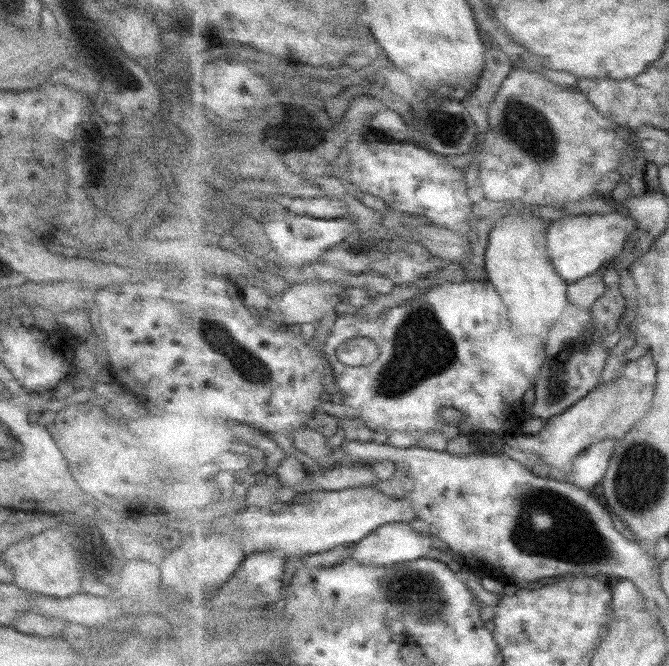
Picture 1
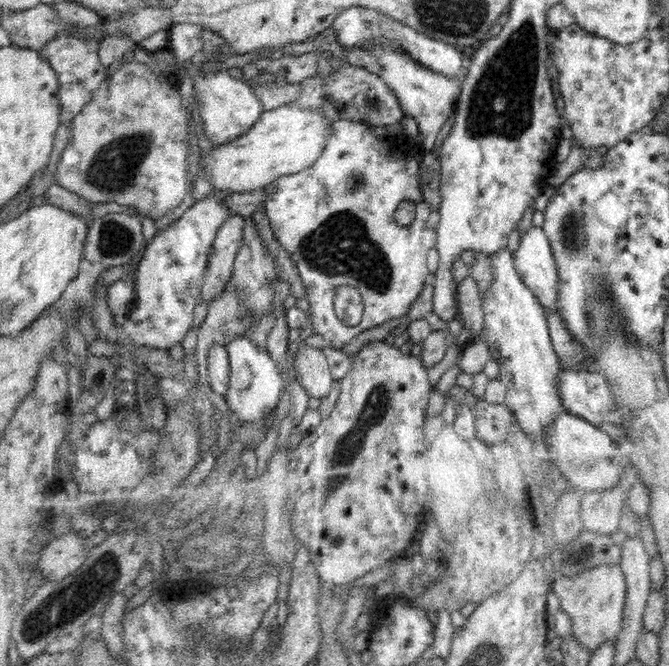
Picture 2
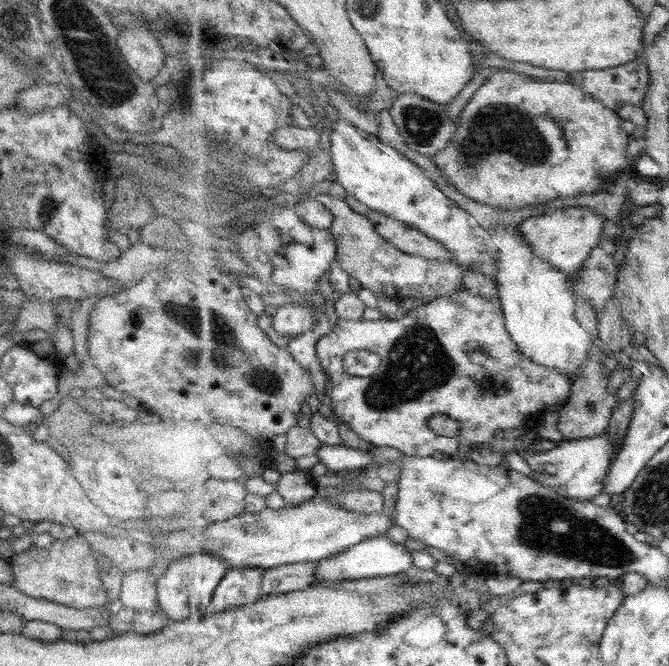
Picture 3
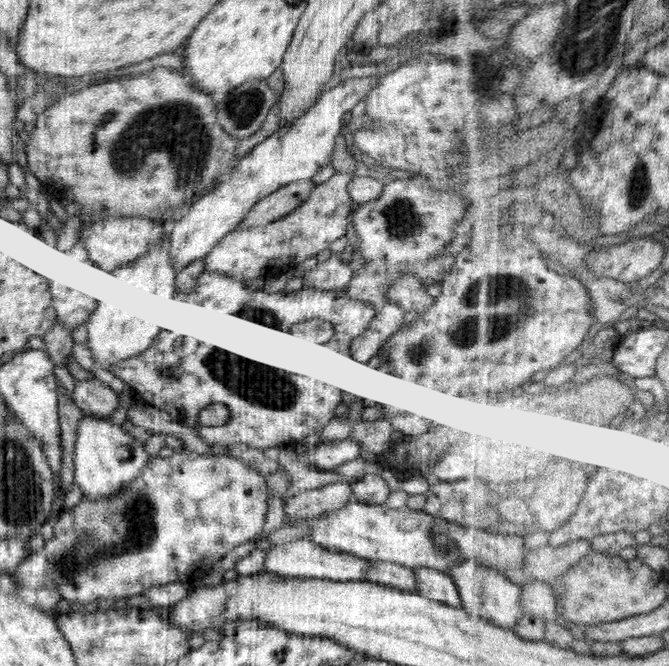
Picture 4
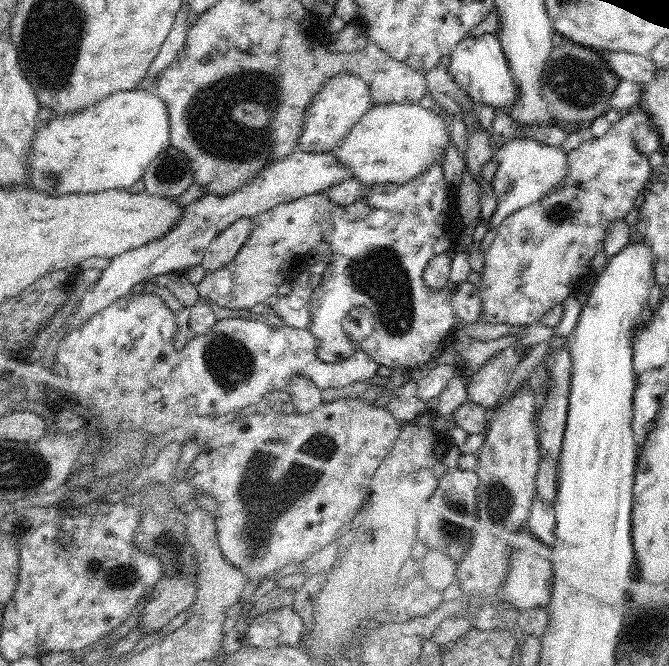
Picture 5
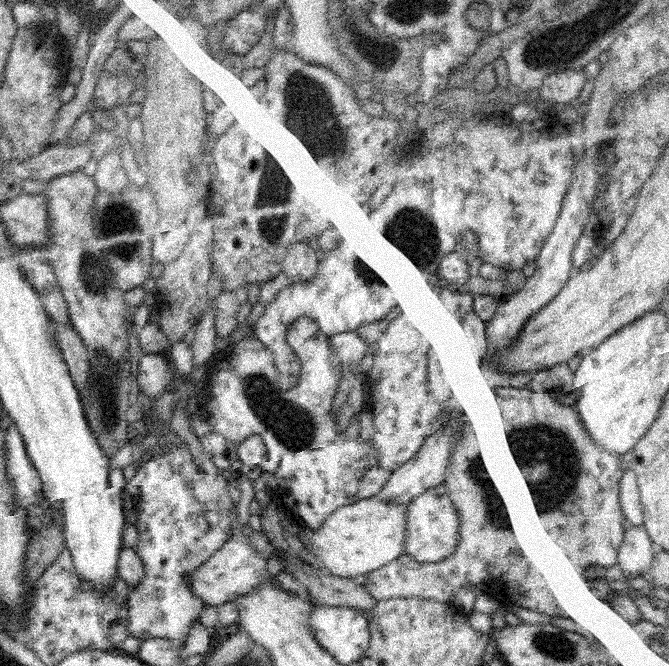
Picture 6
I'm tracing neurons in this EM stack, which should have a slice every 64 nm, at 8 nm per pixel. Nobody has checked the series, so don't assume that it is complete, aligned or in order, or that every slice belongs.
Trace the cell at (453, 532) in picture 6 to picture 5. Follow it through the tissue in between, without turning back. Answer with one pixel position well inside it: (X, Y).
(338, 104)

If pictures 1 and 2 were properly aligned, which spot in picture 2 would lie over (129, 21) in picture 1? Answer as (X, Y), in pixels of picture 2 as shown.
(47, 566)

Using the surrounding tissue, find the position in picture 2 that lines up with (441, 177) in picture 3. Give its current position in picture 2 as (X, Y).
(164, 223)

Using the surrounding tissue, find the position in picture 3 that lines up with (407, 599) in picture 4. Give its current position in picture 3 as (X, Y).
(259, 604)

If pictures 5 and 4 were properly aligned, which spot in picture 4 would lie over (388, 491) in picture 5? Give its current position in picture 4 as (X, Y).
(471, 441)

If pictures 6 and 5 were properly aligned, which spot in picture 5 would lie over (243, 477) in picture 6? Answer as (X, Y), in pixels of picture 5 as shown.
(469, 264)

